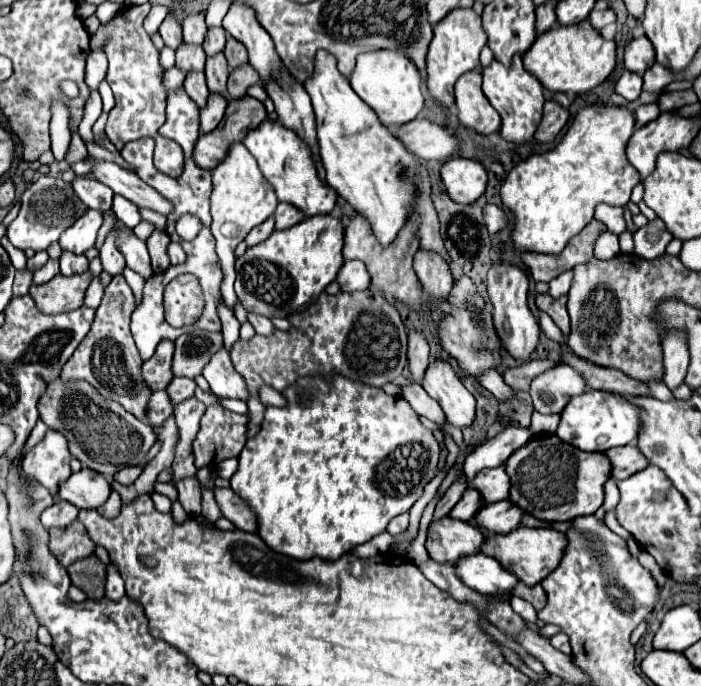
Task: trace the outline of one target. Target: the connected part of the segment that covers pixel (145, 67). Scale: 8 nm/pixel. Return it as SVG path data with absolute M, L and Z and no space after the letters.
M149 4L125 8L109 24L99 26L99 30L91 36L91 46L103 48L109 58L107 82L115 96L115 108L109 112L105 132L117 150L121 150L129 140L139 140L145 136L155 138L157 130L165 122L167 94L161 84L163 68L159 66L157 48L143 30L143 18L147 12Z

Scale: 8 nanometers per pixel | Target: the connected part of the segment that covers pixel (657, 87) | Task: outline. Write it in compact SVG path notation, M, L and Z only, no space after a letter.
M653 64L653 66L643 74L643 80L645 80L645 84L643 84L643 90L645 90L645 92L659 94L669 82L679 80L679 78L677 78L677 74L669 74L669 70L665 70L663 66Z

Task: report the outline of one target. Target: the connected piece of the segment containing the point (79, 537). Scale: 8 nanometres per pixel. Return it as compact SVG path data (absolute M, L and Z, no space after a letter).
M73 522L73 526L69 526L69 530L49 530L49 550L51 554L61 562L61 566L71 566L77 560L89 558L95 552L95 544L93 540L87 536L85 526L81 526L81 522Z

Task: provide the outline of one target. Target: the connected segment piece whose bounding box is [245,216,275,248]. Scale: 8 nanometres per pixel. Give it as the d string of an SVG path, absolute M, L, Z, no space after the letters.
M271 216L271 218L267 218L261 226L255 226L255 228L245 236L245 244L247 244L247 248L265 242L265 240L273 234L273 224L275 224L275 222L273 222L273 216Z

